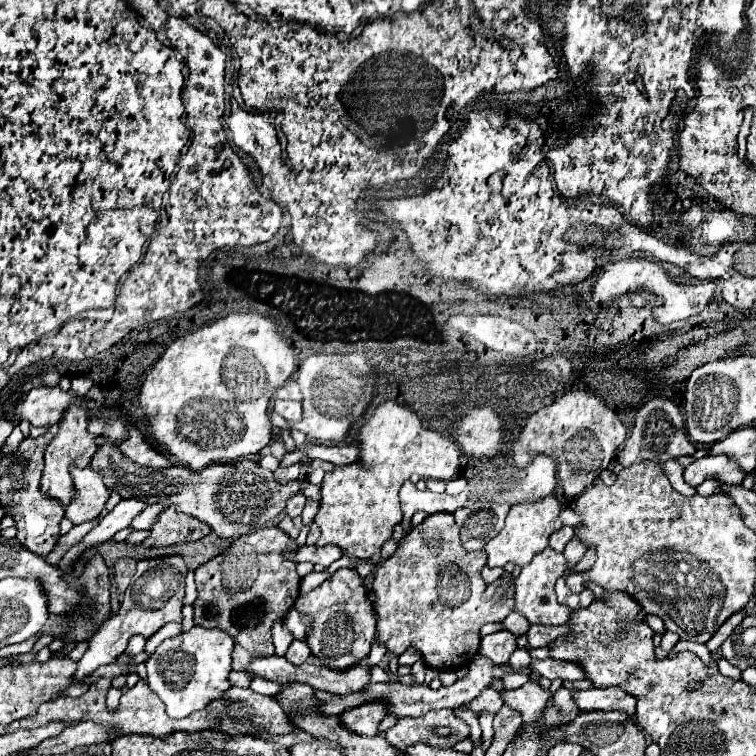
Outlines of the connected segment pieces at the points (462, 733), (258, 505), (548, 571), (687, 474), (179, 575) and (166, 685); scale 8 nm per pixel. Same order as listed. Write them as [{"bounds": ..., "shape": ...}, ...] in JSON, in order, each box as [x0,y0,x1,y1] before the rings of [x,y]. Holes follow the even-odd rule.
[{"bounds":[386,708,470,751],"shape":[[[444,708],[439,711],[430,711],[419,718],[400,719],[394,727],[386,731],[386,741],[400,751],[419,742],[432,745],[432,747],[452,747],[456,741],[466,739],[468,733],[470,733],[468,725],[462,719],[458,719],[452,709]],[[432,725],[450,725],[454,733],[450,737],[438,737],[434,731],[430,731]]]},{"bounds":[90,441,300,539],"shape":[[[102,441],[98,445],[96,457],[92,459],[90,467],[94,467],[94,471],[102,475],[104,485],[110,491],[116,491],[122,499],[138,497],[148,505],[174,505],[178,513],[200,519],[222,539],[240,537],[266,527],[268,521],[276,519],[284,511],[286,501],[300,491],[300,481],[280,485],[278,481],[274,481],[272,471],[262,469],[252,459],[212,463],[202,471],[190,471],[182,465],[172,465],[168,469],[150,469],[126,459],[118,445],[110,441]]]},{"bounds":[514,547,570,625],"shape":[[[550,547],[538,553],[528,565],[522,567],[518,579],[516,579],[516,605],[514,611],[522,613],[530,623],[542,623],[542,625],[560,625],[566,623],[566,613],[570,611],[566,605],[560,605],[556,601],[554,585],[558,577],[566,571],[566,557],[562,553],[554,553]]]},{"bounds":[684,455,746,487],"shape":[[[708,455],[708,457],[696,459],[684,471],[684,479],[692,487],[698,487],[702,481],[714,479],[714,477],[726,481],[728,485],[740,485],[744,481],[746,473],[742,471],[742,467],[734,459],[730,459],[726,455],[716,455],[716,457]]]},{"bounds":[74,557,186,681],"shape":[[[162,557],[162,559],[142,559],[138,561],[136,573],[132,583],[124,595],[122,607],[116,615],[112,615],[100,631],[92,635],[88,641],[88,651],[78,661],[78,669],[74,671],[74,681],[82,681],[84,677],[92,675],[98,667],[114,663],[128,647],[130,637],[142,635],[152,637],[162,625],[166,623],[180,623],[182,621],[182,597],[184,597],[184,577],[186,577],[186,563],[182,557]]]},{"bounds":[146,627,234,719],"shape":[[[192,627],[188,633],[180,633],[158,645],[156,653],[146,661],[148,687],[166,703],[168,717],[184,719],[208,707],[214,699],[226,699],[226,691],[232,687],[228,681],[232,647],[234,641],[228,633],[202,627]]]}]

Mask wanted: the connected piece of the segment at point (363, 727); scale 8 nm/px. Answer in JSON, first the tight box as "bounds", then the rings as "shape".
{"bounds":[342,701,386,737],"shape":[[[374,701],[370,705],[360,705],[358,709],[350,709],[350,713],[342,713],[342,725],[346,725],[348,731],[372,737],[378,733],[380,721],[386,717],[386,707],[380,701]]]}

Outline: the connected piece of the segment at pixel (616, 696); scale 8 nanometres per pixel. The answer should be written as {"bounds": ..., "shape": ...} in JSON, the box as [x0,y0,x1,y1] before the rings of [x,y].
{"bounds":[574,687,636,715],"shape":[[[606,687],[606,689],[586,689],[586,691],[576,691],[574,703],[578,705],[580,711],[622,711],[626,715],[634,715],[634,705],[636,699],[628,697],[618,687]]]}

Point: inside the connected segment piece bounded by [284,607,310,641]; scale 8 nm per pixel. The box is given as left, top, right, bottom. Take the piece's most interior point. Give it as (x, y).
(295, 623)

